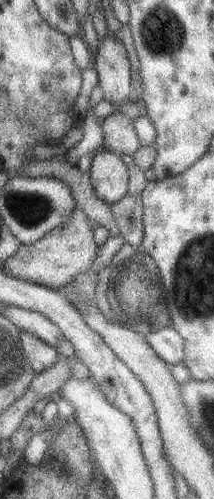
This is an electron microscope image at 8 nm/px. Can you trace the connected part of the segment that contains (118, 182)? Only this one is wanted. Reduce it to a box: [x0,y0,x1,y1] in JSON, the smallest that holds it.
[88,149,127,204]

